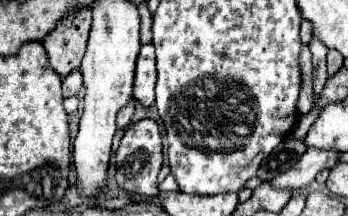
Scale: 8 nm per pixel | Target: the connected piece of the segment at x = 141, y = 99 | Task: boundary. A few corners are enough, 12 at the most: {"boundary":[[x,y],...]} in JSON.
{"boundary":[[138,63],[134,99],[142,107],[154,103],[156,63]]}

